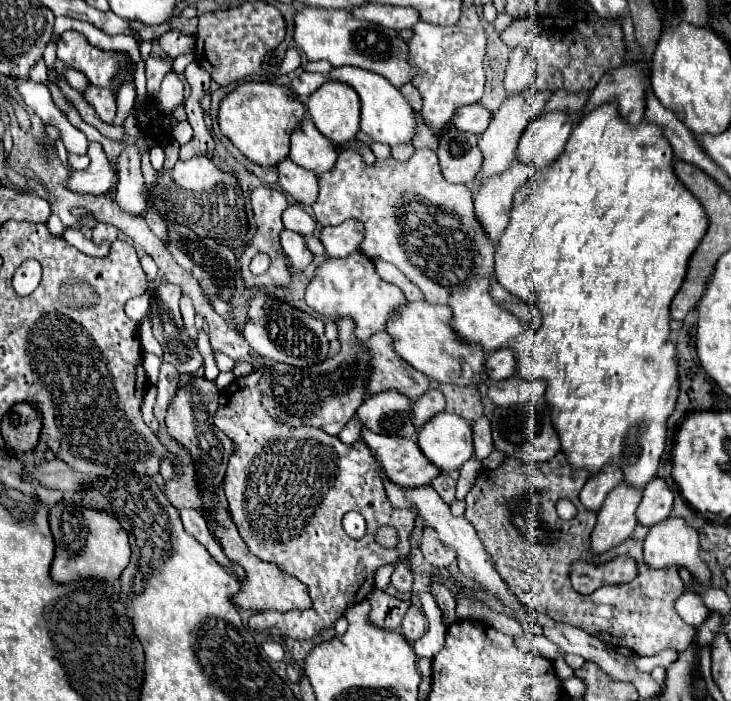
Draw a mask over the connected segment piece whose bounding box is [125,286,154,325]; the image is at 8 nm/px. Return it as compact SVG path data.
M149 286L148 290L142 296L132 298L126 303L125 312L127 316L136 320L139 325L142 323L149 309L149 302L153 291L154 287Z

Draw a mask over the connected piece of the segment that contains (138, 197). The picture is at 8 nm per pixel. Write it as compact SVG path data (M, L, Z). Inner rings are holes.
M128 112L124 124L124 150L116 158L116 170L120 176L118 188L116 188L116 200L118 204L132 214L144 216L146 212L146 200L144 200L144 178L140 172L140 152L136 146L136 138L140 136L140 126L136 124L136 116Z

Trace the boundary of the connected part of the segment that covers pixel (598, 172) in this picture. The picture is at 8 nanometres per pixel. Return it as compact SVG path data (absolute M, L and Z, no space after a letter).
M604 102L596 110L584 114L578 124L574 126L564 152L548 164L544 170L536 174L536 186L522 200L522 204L512 206L510 222L504 230L504 238L498 244L496 252L496 280L508 288L514 296L524 302L538 306L542 312L542 328L534 334L532 346L532 364L520 364L520 374L526 380L544 378L548 382L546 388L546 402L552 410L552 424L558 430L562 452L566 454L572 468L586 468L590 474L596 474L604 464L618 464L624 470L624 480L642 490L658 472L660 456L664 452L666 430L668 430L668 416L672 414L676 400L678 400L678 360L676 360L676 346L670 336L670 302L680 290L690 256L700 246L704 232L708 230L708 216L704 206L686 190L686 186L674 174L674 150L666 140L662 128L656 122L642 120L638 126L632 126L624 120L618 112L616 102Z

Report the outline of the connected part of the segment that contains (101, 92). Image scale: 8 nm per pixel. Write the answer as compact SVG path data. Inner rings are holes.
M90 84L82 92L82 96L96 110L100 120L114 120L114 116L116 116L116 98L114 98L114 94L110 90L96 88L96 86Z

